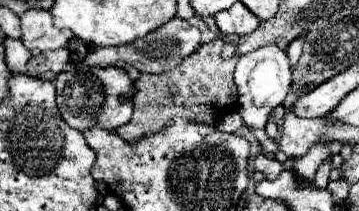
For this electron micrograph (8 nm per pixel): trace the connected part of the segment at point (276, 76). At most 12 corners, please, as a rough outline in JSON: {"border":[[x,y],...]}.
{"border":[[264,45],[238,59],[238,113],[264,129],[292,85],[286,49]]}

